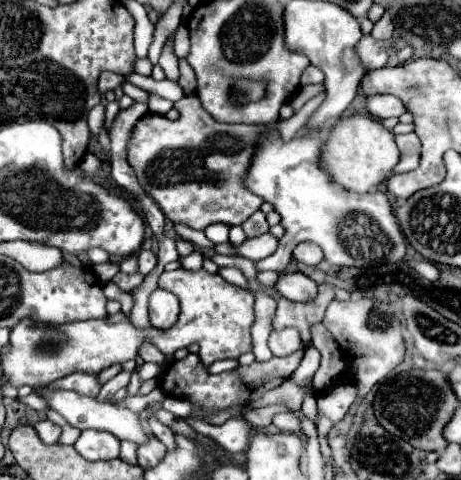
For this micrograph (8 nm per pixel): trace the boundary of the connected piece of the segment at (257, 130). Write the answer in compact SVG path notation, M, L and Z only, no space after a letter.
M196 95L184 96L174 107L180 114L175 121L157 113L147 113L143 119L139 119L139 125L135 125L131 141L127 143L127 163L136 174L139 173L137 179L141 187L157 201L157 205L161 205L161 211L167 219L171 219L171 223L181 223L191 229L205 229L213 223L241 225L263 203L261 197L243 187L243 177L251 163L257 139L261 137L261 125L219 123L205 113Z

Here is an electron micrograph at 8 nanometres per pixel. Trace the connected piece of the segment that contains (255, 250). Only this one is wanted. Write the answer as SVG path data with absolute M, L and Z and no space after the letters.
M265 233L261 237L255 237L255 239L247 239L243 241L241 245L232 245L235 249L235 253L241 257L247 257L251 261L259 261L259 259L265 259L269 255L275 253L277 249L277 239L271 235L271 233Z

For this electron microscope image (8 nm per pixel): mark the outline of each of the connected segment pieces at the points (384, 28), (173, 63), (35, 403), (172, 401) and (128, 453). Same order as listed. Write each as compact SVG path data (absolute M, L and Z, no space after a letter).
M383 13L383 17L375 23L375 27L373 27L373 31L371 31L371 35L373 37L377 37L377 39L389 39L391 35L393 35L393 25L391 25L391 13Z
M167 43L167 45L163 47L159 65L163 67L165 77L167 77L169 81L179 81L179 69L177 69L177 57L175 57L175 53L173 53L173 43Z
M31 393L31 395L27 395L27 397L19 399L19 401L23 401L25 405L29 405L31 409L35 409L35 411L39 411L39 413L45 413L45 411L47 411L47 403L45 403L41 397L37 397L35 393Z
M166 397L162 403L162 407L175 416L184 419L187 418L193 410L192 404L187 399L176 397Z
M123 441L121 443L121 459L123 461L127 461L127 463L137 463L137 455L135 455L135 451L137 451L137 445L131 445L131 441Z

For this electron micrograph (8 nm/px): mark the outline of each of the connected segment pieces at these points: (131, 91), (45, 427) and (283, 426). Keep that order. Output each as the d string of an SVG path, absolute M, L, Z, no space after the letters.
M129 82L123 83L121 88L125 95L131 97L135 101L148 104L148 98L149 98L148 92L138 88L137 86Z
M49 419L39 421L39 423L35 425L35 429L37 429L37 433L39 433L41 441L43 441L43 443L47 443L47 445L57 443L57 439L59 439L59 435L61 435L61 427L59 427L59 425L55 425L55 423L53 423L53 421L49 421Z
M279 413L272 423L282 432L299 433L301 430L301 422L292 413Z

